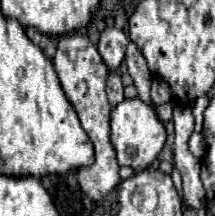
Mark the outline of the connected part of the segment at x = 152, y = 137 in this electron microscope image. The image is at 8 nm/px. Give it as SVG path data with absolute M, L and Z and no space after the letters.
M140 98L124 100L112 108L112 144L118 154L120 166L132 166L136 172L148 168L160 154L166 144L166 128L162 120L154 114L148 104L142 104Z

